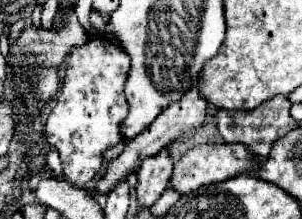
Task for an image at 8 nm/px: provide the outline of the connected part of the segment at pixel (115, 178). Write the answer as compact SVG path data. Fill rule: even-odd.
M193 86L193 88L189 90L189 94L185 94L181 100L173 102L165 112L161 112L161 114L155 118L155 122L153 122L147 130L143 130L137 138L131 138L131 140L125 142L125 148L123 148L123 152L119 154L119 158L111 160L109 166L105 168L101 180L99 180L97 186L95 186L95 192L99 192L99 194L109 194L109 192L117 186L117 182L123 182L123 180L127 180L129 174L135 174L145 158L157 154L163 146L167 146L169 142L177 140L181 134L185 134L185 132L189 132L189 130L193 130L193 128L199 128L199 126L203 124L203 120L205 120L207 106L209 106L209 104L199 96L199 88Z

